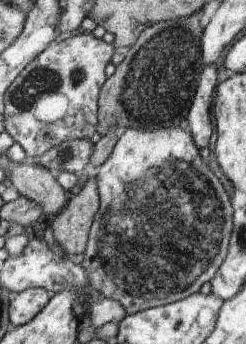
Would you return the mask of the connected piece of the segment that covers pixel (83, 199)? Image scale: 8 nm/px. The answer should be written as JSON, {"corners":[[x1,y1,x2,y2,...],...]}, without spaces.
{"corners":[[91,170,84,187,70,195,68,203,51,224,56,244,69,256,84,254,96,214,100,212,100,190,95,172]]}

